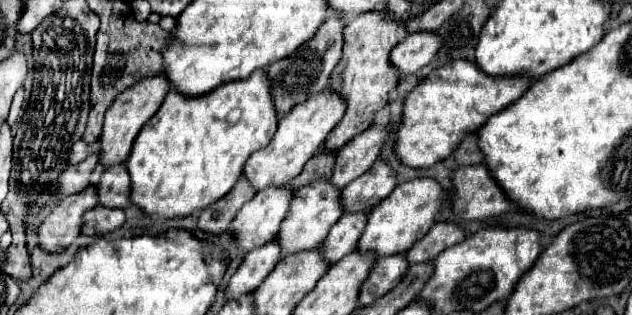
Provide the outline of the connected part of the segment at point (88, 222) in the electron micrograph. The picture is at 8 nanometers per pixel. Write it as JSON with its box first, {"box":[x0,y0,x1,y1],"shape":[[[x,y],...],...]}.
{"box":[83,206,125,234],"shape":[[[95,206],[83,218],[83,234],[103,234],[113,232],[125,222],[125,212],[119,208]]]}

